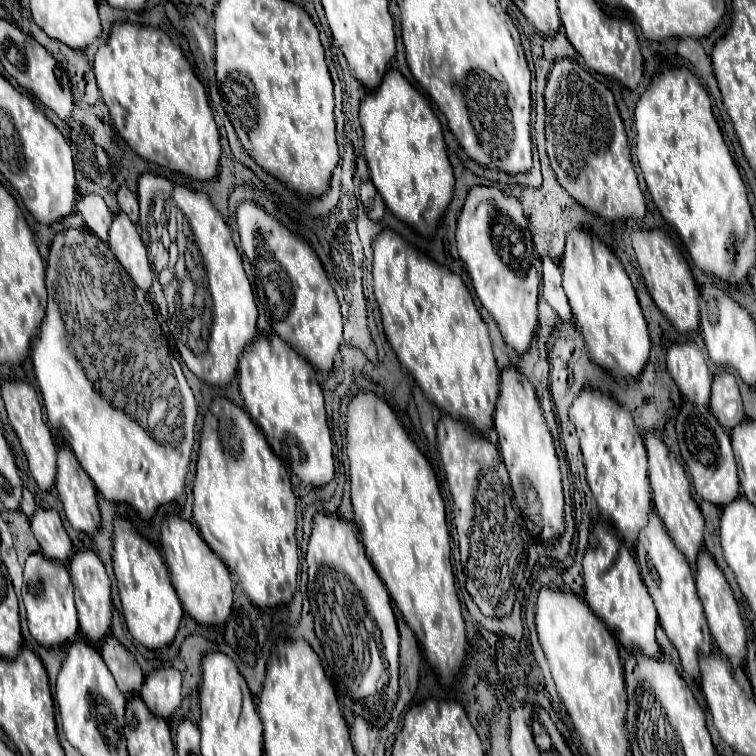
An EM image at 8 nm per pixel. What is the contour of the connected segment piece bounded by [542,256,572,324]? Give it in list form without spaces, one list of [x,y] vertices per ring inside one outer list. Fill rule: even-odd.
[[[550,256],[542,258],[542,294],[546,302],[556,310],[556,314],[568,324],[572,320],[572,310],[562,288],[560,266]]]

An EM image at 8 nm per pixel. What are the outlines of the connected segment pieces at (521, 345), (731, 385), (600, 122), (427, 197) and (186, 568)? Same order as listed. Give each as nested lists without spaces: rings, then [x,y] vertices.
[[[472,186],[466,196],[464,208],[458,216],[456,246],[458,246],[458,254],[460,254],[462,262],[466,264],[468,274],[472,278],[478,298],[480,298],[482,306],[490,312],[490,316],[498,322],[504,342],[518,352],[526,352],[530,346],[530,340],[536,334],[536,326],[538,326],[538,312],[536,312],[536,308],[538,308],[538,270],[536,270],[532,234],[528,230],[528,222],[522,212],[520,200],[508,198],[496,186]]]
[[[726,370],[718,372],[714,376],[710,410],[720,420],[720,424],[728,430],[732,430],[736,424],[740,424],[744,420],[742,396],[740,396],[738,384],[736,384],[736,378]]]
[[[574,58],[554,62],[548,76],[546,150],[558,182],[582,206],[606,220],[644,216],[646,202],[630,160],[630,146],[614,96]]]
[[[392,68],[378,90],[368,92],[360,102],[360,124],[364,130],[364,156],[370,168],[370,180],[382,194],[386,206],[396,218],[410,224],[422,236],[432,236],[442,212],[448,208],[454,192],[454,172],[446,154],[440,120],[436,118],[430,102],[410,86],[410,82]]]
[[[170,514],[162,522],[160,546],[182,608],[200,624],[224,624],[232,612],[232,578],[226,564],[206,546],[198,528],[192,522]]]

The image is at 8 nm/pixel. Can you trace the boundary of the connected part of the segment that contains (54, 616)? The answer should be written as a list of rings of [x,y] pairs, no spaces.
[[[34,552],[26,558],[24,564],[24,588],[22,600],[28,614],[28,628],[34,640],[42,646],[62,646],[78,634],[78,612],[74,606],[72,582],[66,566],[58,560],[50,560],[40,552]]]

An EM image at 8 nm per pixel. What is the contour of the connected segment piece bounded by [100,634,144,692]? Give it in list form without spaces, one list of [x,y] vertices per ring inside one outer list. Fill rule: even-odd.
[[[114,634],[106,636],[106,640],[100,646],[100,654],[122,692],[138,692],[140,690],[140,686],[144,682],[144,674],[136,662],[134,654],[130,654],[118,642],[118,638]]]

